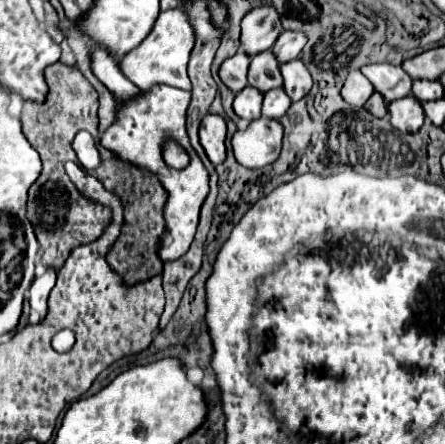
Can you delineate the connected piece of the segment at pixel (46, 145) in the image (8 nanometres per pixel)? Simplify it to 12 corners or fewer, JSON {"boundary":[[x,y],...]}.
{"boundary":[[63,63],[45,69],[45,103],[23,105],[43,171],[27,217],[47,269],[87,243],[71,223],[75,133],[97,143],[97,91]]}

